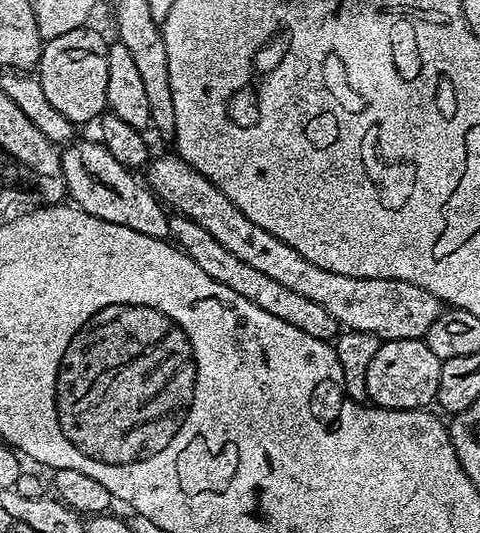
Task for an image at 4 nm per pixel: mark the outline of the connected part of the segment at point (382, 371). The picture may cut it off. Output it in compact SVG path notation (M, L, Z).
M423 338L384 341L377 348L377 354L365 374L367 398L386 410L422 410L430 407L437 399L442 367L441 359L433 356Z

